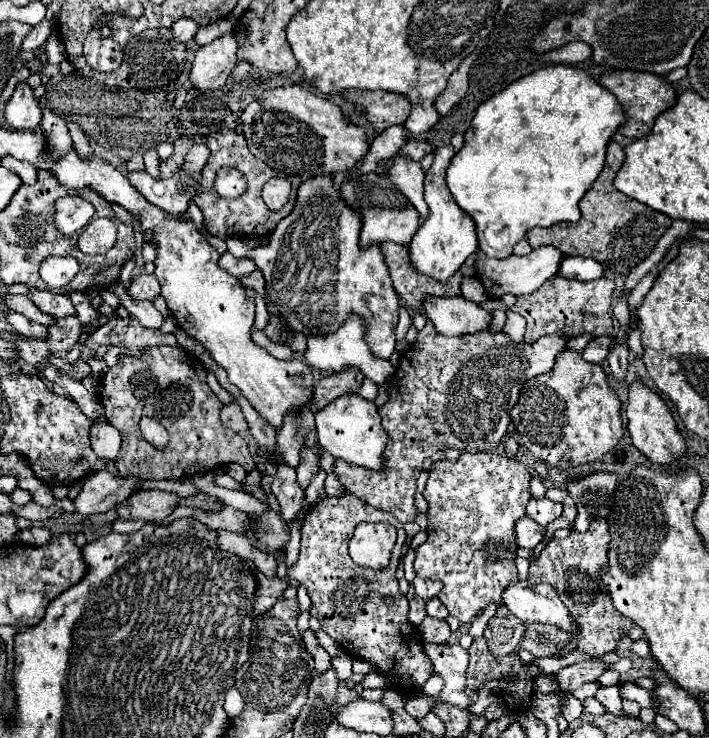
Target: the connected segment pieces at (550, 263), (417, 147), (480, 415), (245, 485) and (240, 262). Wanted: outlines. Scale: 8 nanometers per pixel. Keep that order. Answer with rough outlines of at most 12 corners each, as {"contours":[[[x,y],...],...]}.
{"contours":[[[538,247],[524,257],[492,259],[478,251],[486,293],[536,291],[558,273],[564,255]],[[412,138],[398,155],[420,161],[433,148],[426,140]],[[426,321],[378,409],[384,469],[346,491],[414,521],[424,459],[492,451],[562,333],[446,337]],[[258,469],[246,475],[242,491],[262,503],[268,495],[262,489],[262,473]],[[228,251],[220,267],[234,277],[250,275],[256,265],[250,259],[236,259]]]}

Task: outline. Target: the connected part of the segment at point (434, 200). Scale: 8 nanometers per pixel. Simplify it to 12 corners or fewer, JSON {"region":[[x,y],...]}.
{"region":[[452,145],[434,153],[430,215],[410,243],[416,271],[446,281],[478,249],[476,223],[446,189]]}

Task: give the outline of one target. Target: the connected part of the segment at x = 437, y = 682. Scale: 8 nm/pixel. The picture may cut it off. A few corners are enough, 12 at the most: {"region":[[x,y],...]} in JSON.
{"region":[[438,673],[430,675],[422,693],[436,697],[444,687]]}

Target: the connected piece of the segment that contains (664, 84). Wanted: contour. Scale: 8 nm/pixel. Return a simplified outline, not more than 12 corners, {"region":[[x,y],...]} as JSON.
{"region":[[640,71],[600,77],[622,103],[626,137],[644,137],[676,103],[666,77]]}

